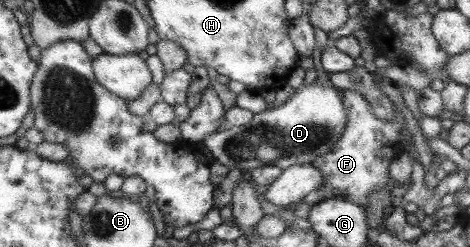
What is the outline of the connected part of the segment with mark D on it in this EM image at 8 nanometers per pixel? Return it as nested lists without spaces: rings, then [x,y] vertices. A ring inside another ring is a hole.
[[[316,80],[309,87],[301,87],[289,96],[285,103],[277,109],[264,110],[253,115],[252,120],[245,125],[230,126],[225,131],[210,133],[200,143],[210,152],[213,161],[228,169],[242,169],[247,172],[259,165],[286,169],[291,165],[310,164],[316,157],[327,153],[342,136],[346,126],[343,97],[338,88],[322,87]]]

